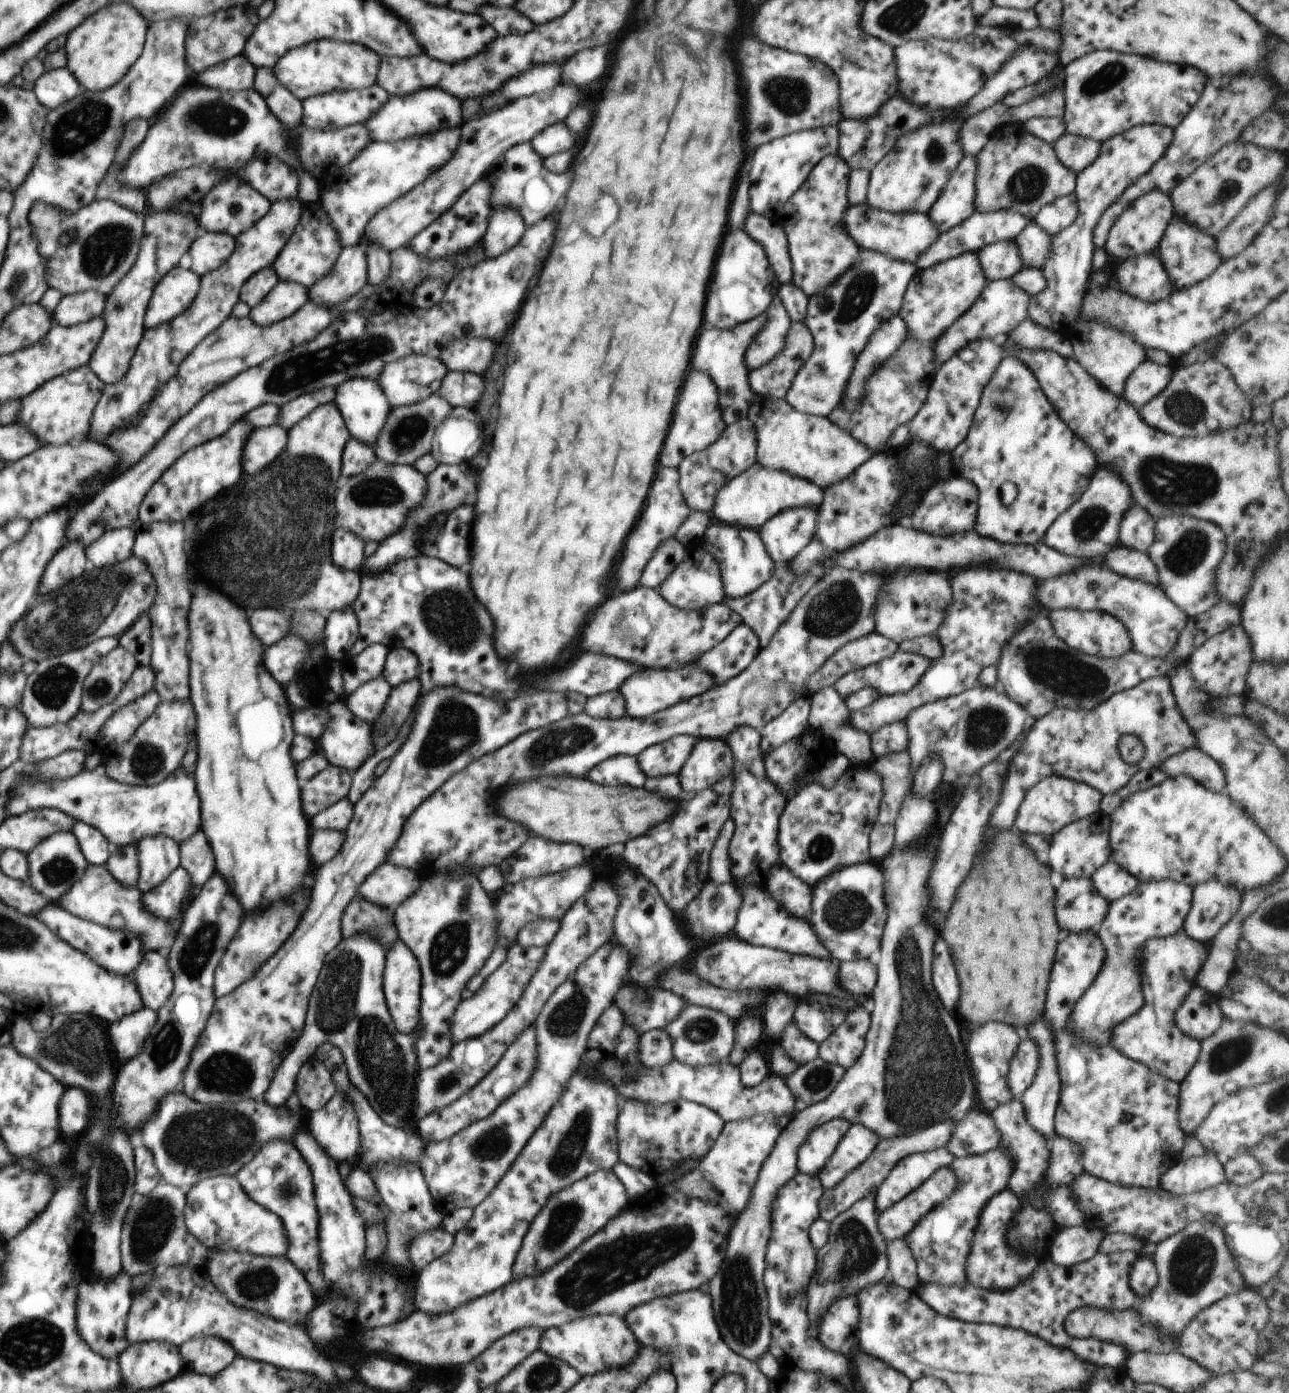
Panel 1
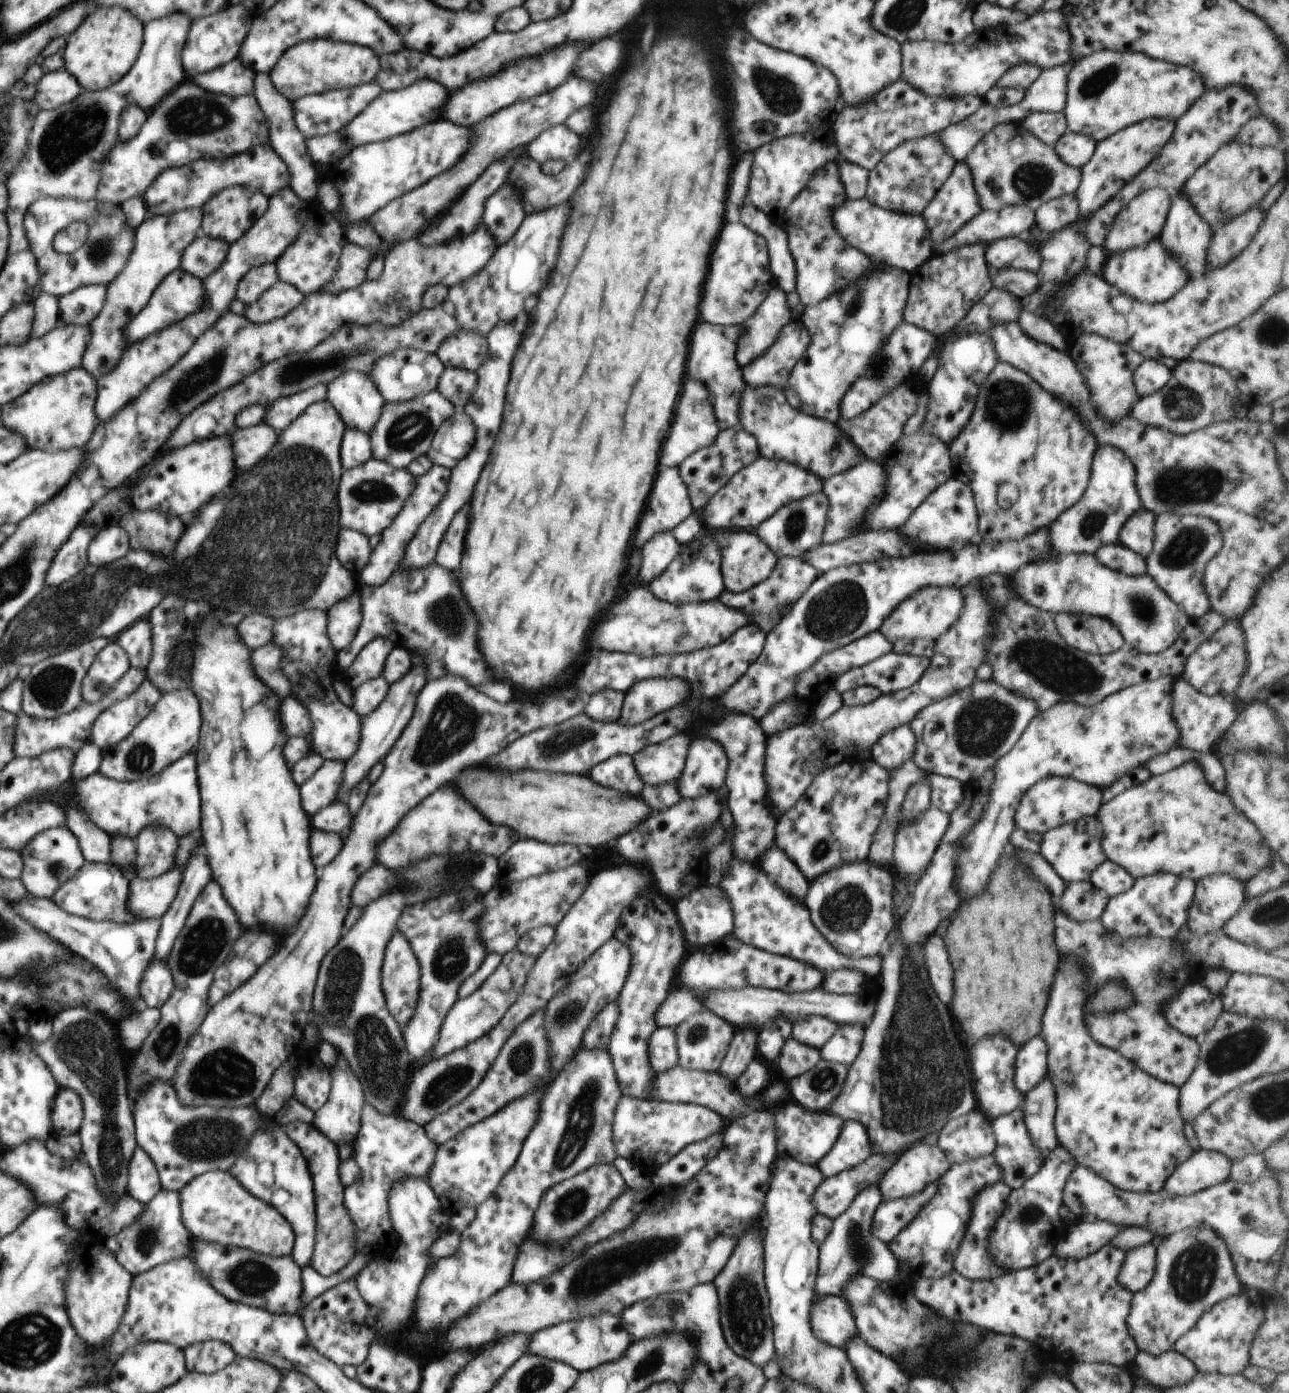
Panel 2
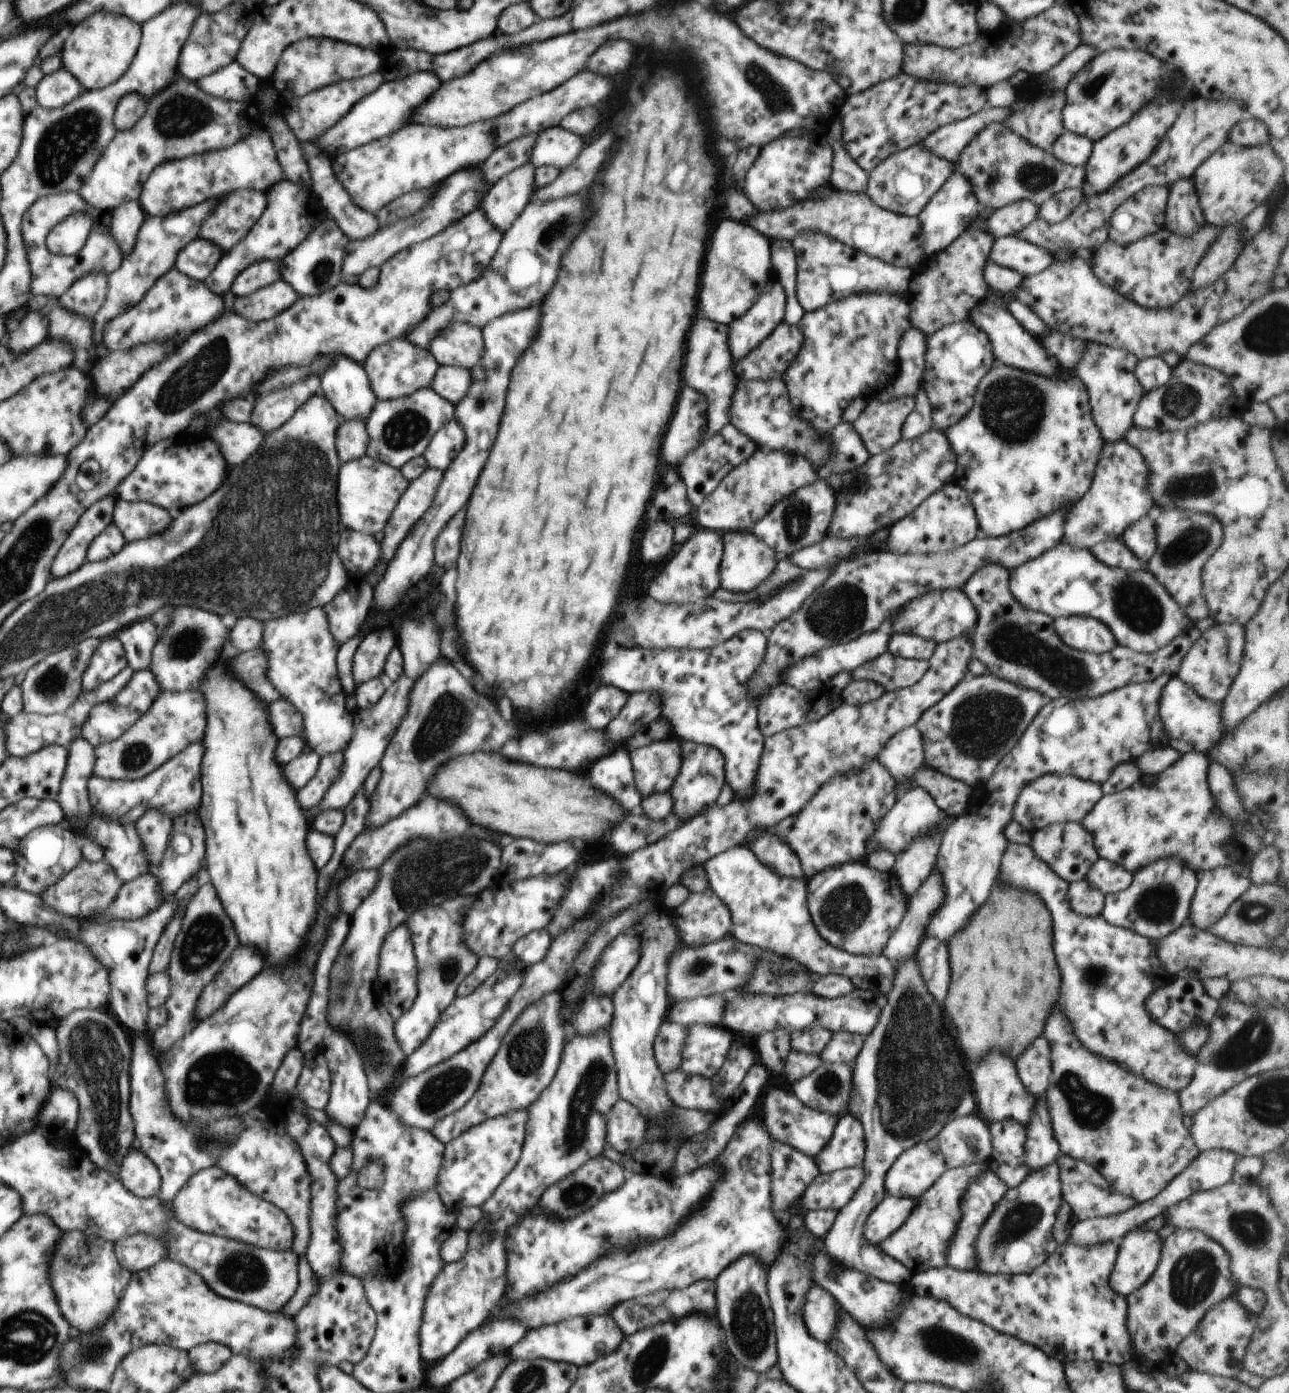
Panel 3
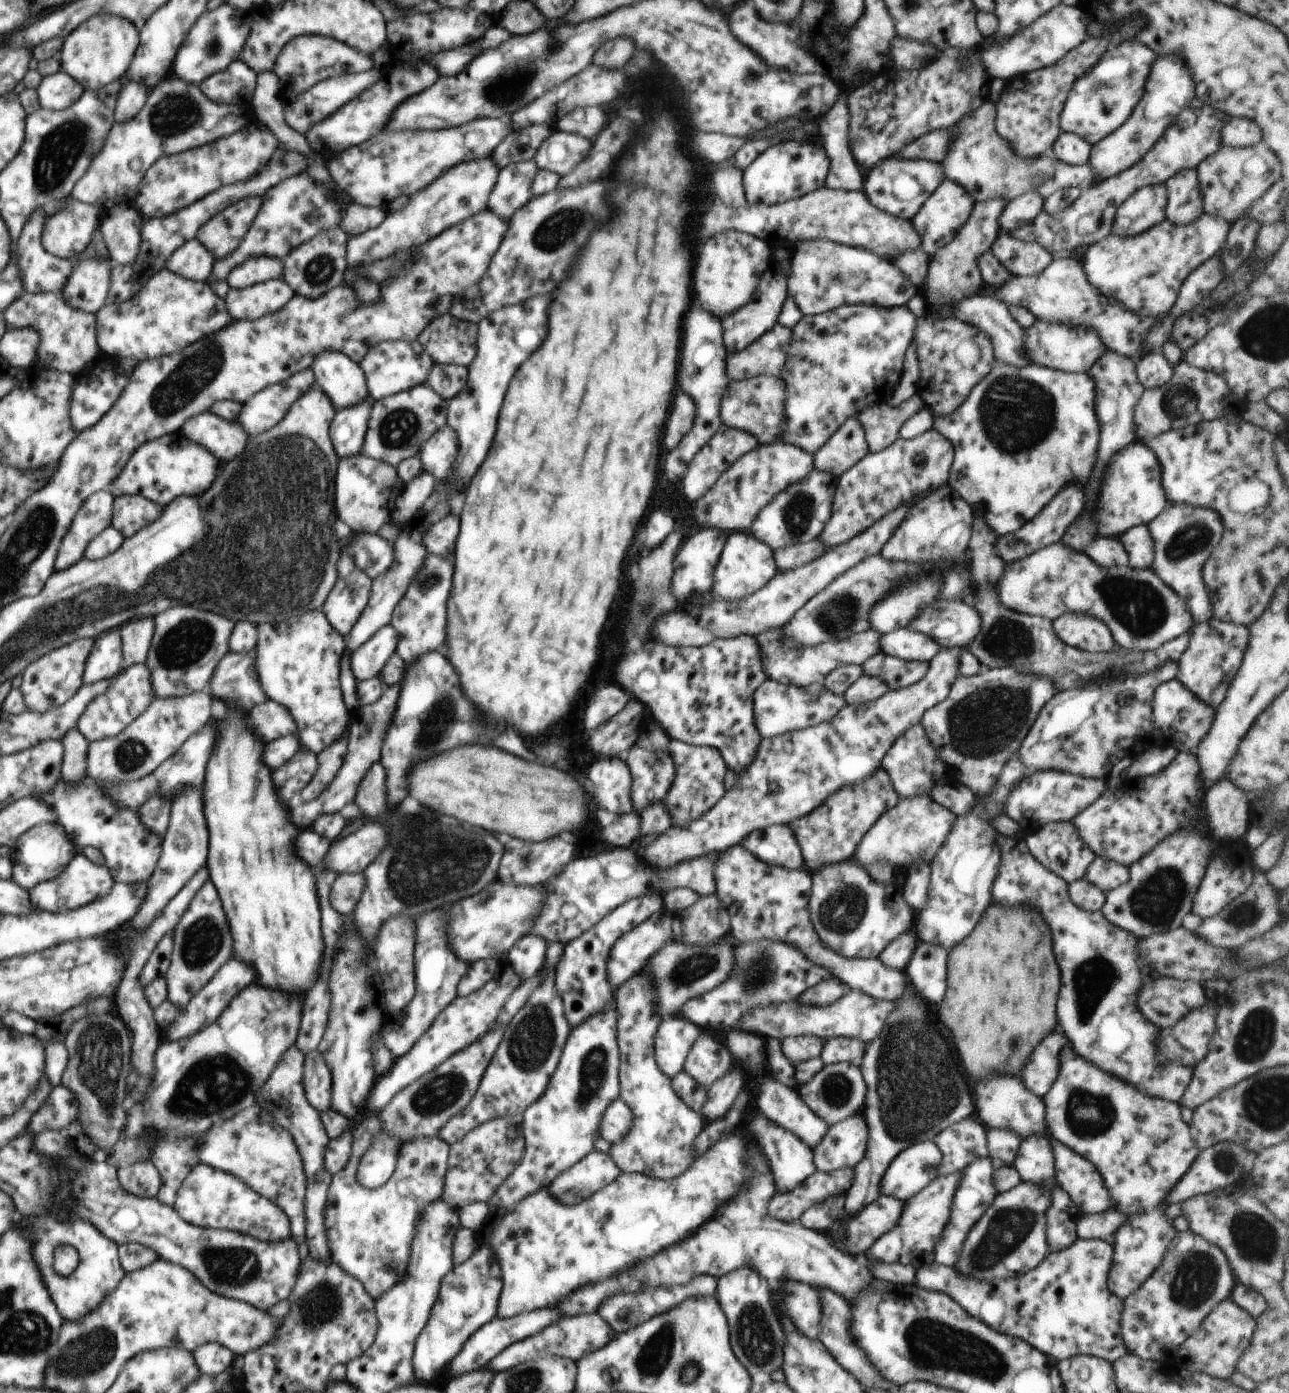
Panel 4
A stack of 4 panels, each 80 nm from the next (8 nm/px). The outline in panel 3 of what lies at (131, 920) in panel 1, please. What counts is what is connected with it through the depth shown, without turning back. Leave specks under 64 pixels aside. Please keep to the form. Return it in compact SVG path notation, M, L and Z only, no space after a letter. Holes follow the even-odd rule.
M82 858L64 878L60 878L53 886L48 886L40 894L40 898L50 908L58 910L60 914L82 919L86 916L94 916L94 914L102 912L106 906L110 906L110 902L114 902L122 884L125 883L116 876L116 872L112 870L110 864L106 864L105 861L89 862Z

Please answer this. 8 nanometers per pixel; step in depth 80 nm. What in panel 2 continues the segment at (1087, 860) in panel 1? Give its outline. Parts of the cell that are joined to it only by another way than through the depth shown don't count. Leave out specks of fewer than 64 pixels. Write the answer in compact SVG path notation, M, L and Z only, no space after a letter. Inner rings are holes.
M1085 817L1076 822L1062 824L1040 834L1040 852L1044 859L1065 883L1089 881L1092 872L1107 860L1100 842L1102 842L1102 824L1096 817Z

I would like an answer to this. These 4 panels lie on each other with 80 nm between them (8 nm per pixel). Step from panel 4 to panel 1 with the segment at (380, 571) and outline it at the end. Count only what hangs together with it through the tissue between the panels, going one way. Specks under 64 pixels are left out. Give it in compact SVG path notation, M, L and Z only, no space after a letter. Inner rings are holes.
M348 530L332 534L332 562L342 570L360 573L364 565L364 538Z

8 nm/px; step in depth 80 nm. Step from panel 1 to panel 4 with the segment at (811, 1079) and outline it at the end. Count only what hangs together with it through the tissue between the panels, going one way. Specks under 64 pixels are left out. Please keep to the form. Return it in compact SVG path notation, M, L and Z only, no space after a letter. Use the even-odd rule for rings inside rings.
M840 1062L826 1065L823 1070L814 1076L812 1082L799 1084L799 1094L806 1106L817 1116L828 1123L828 1126L838 1124L854 1114L863 1112L866 1106L866 1082L860 1072L860 1066L850 1062Z

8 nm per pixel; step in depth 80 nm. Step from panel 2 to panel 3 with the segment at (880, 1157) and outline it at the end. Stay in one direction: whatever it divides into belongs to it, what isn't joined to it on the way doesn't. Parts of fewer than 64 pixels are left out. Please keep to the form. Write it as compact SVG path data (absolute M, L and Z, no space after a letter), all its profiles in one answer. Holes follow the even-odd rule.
M862 1165L836 1170L829 1174L820 1173L802 1194L802 1210L832 1208L840 1211L858 1191L864 1180Z

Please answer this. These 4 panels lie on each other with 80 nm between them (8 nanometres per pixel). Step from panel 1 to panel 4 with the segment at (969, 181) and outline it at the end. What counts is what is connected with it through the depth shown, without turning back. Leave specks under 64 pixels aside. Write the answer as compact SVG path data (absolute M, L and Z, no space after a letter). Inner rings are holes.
M945 180L934 190L934 193L922 204L918 214L911 219L912 226L916 228L916 232L920 234L921 250L933 257L942 246L946 246L954 240L958 230L966 224L966 220L970 218L970 212L974 208L974 198L962 188L960 184Z

